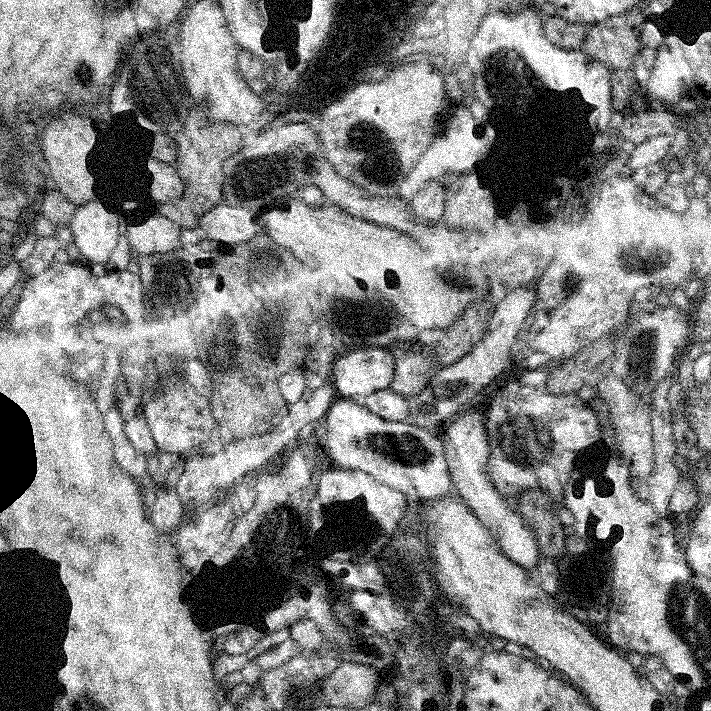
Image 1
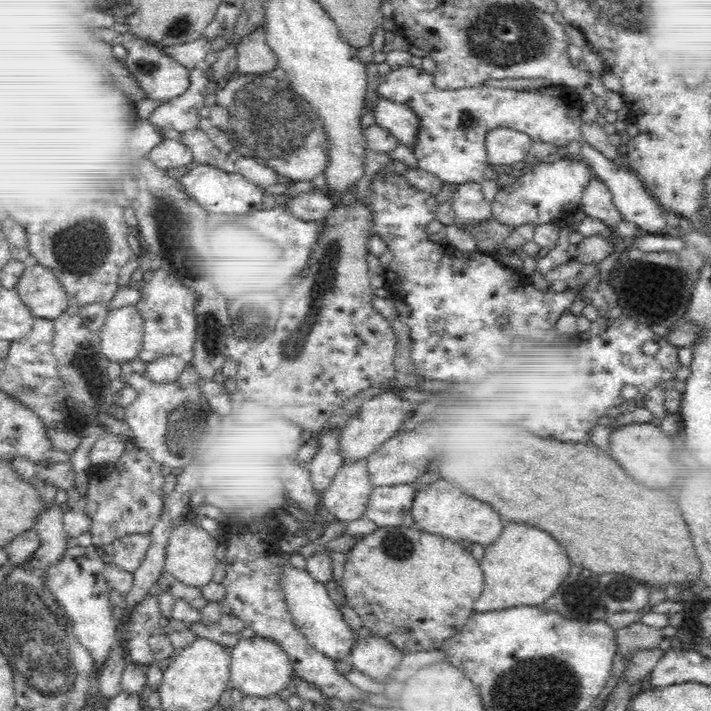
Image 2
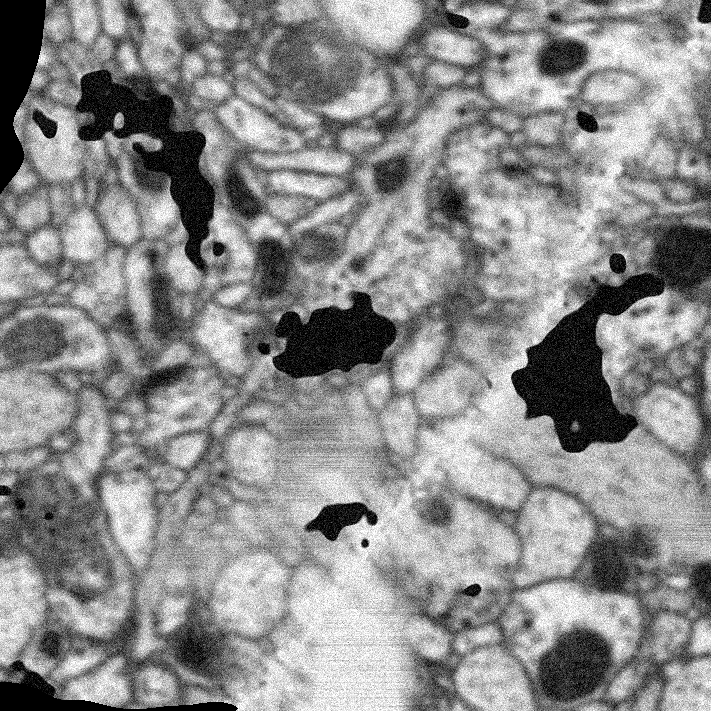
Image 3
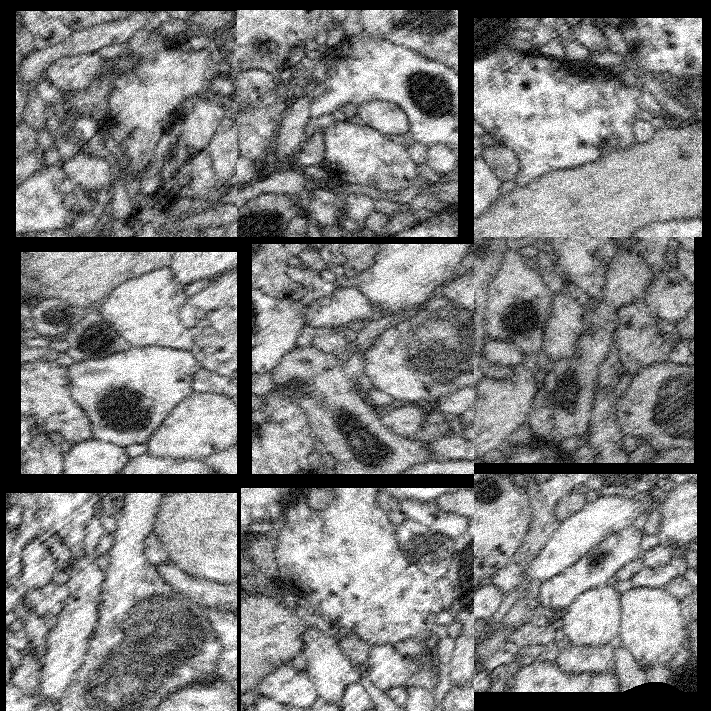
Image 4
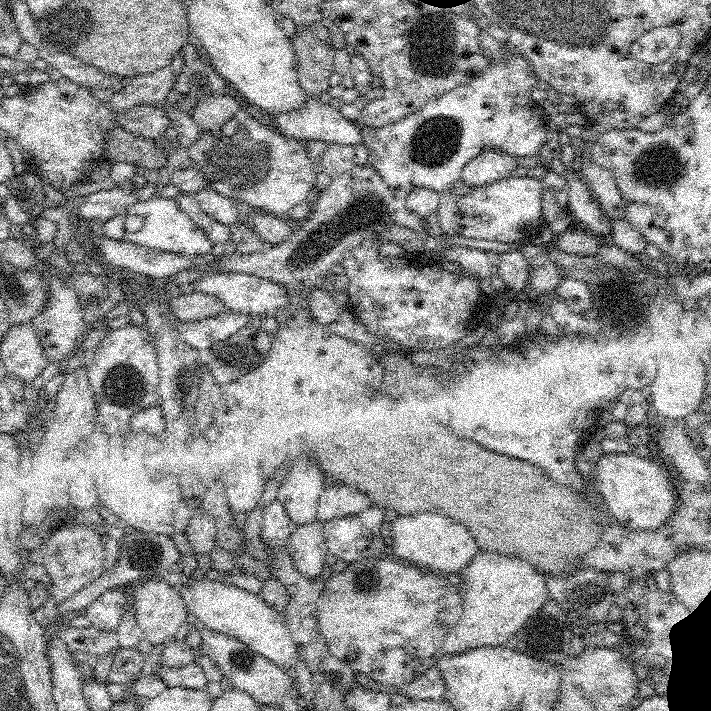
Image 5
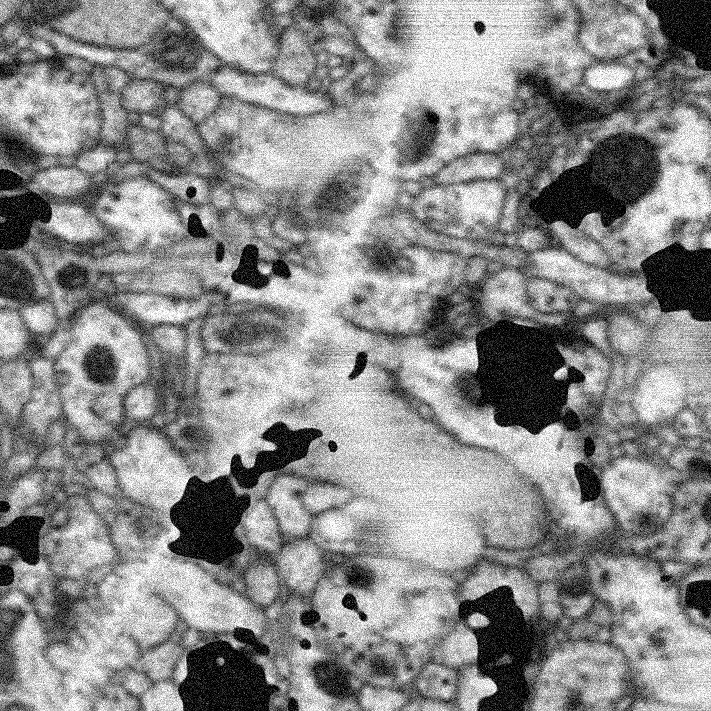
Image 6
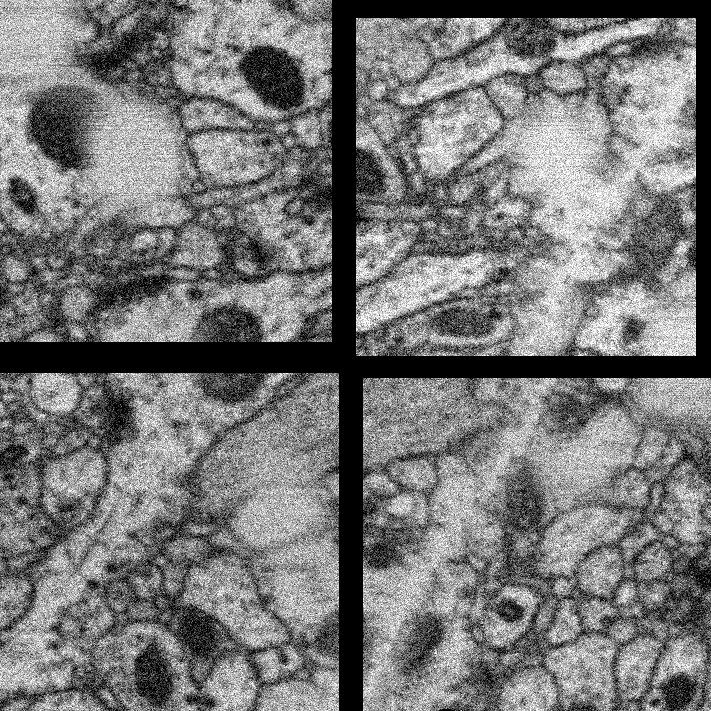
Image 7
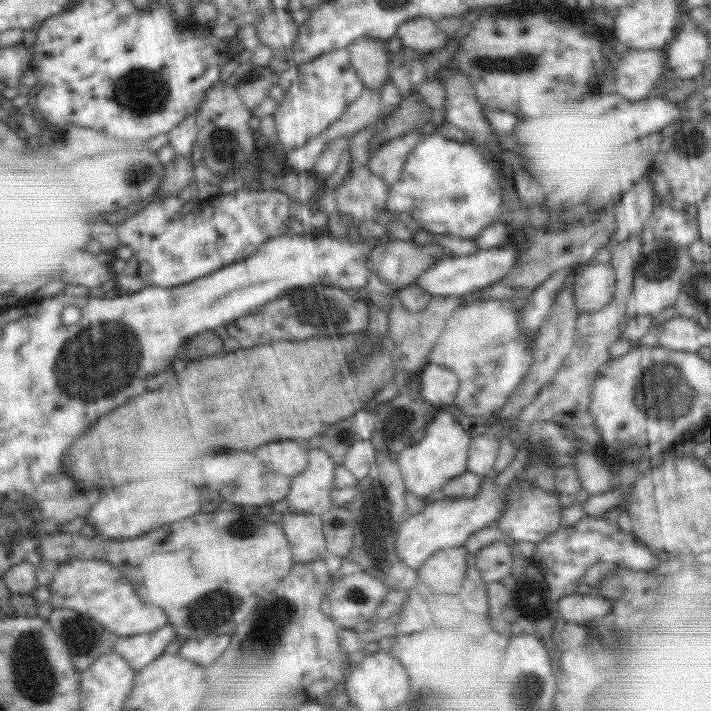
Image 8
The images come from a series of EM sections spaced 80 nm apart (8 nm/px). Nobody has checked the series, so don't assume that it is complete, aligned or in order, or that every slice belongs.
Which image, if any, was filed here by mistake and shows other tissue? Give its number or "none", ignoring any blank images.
1

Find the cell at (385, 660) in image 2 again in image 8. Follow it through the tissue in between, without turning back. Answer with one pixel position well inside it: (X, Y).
(208, 650)

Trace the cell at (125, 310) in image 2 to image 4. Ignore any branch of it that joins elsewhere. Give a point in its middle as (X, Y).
(562, 326)

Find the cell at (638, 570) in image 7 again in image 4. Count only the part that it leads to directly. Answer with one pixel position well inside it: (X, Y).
(38, 564)

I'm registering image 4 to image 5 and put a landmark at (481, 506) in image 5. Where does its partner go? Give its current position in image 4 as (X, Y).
(612, 209)

